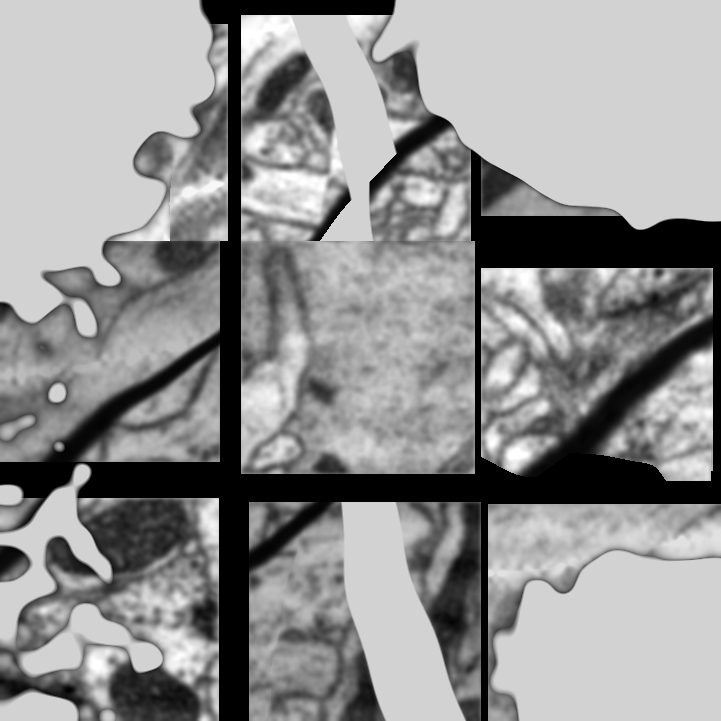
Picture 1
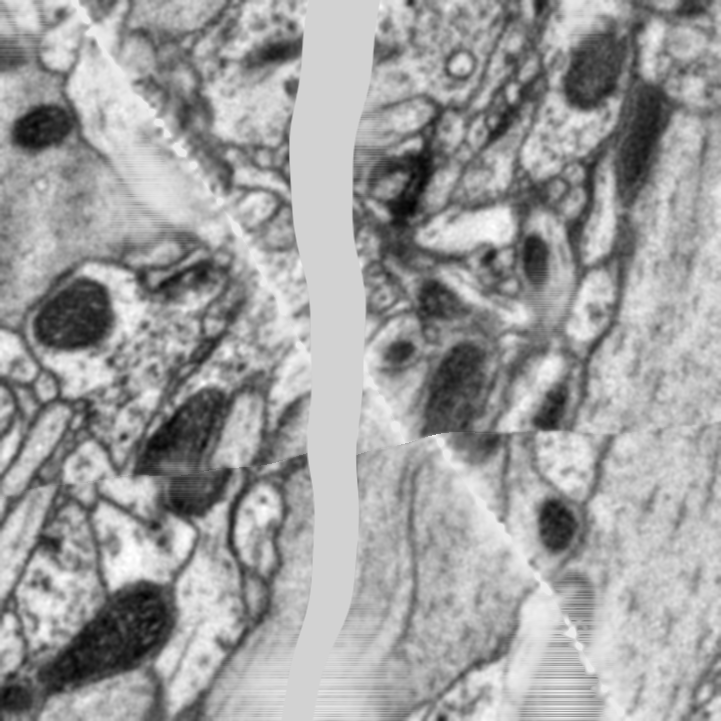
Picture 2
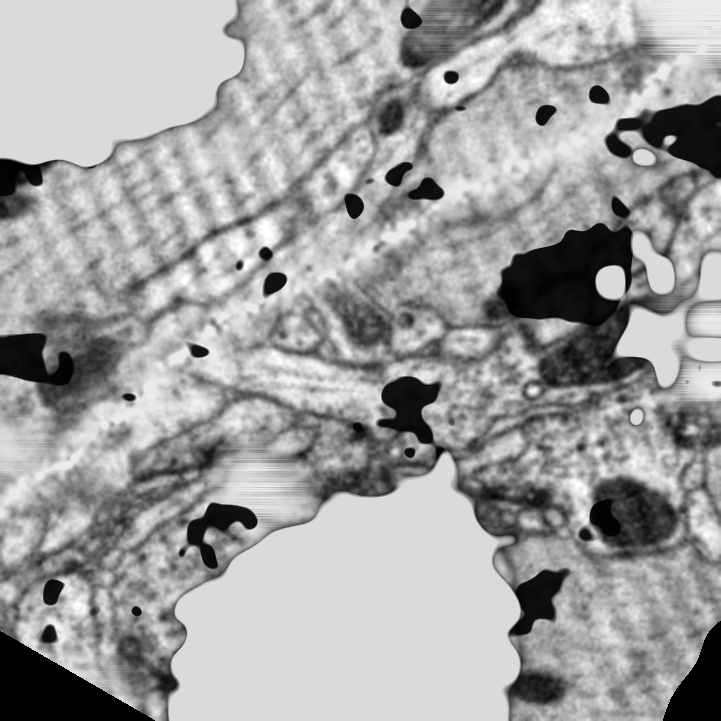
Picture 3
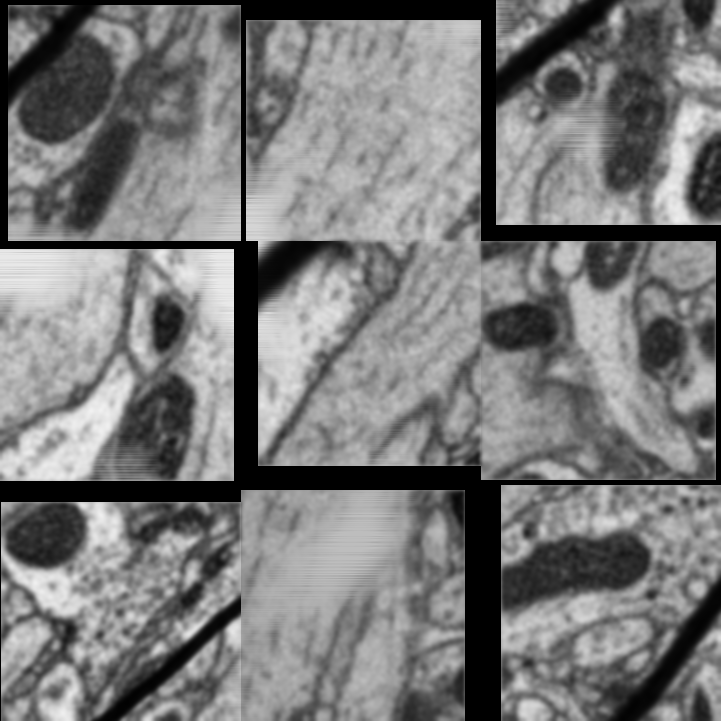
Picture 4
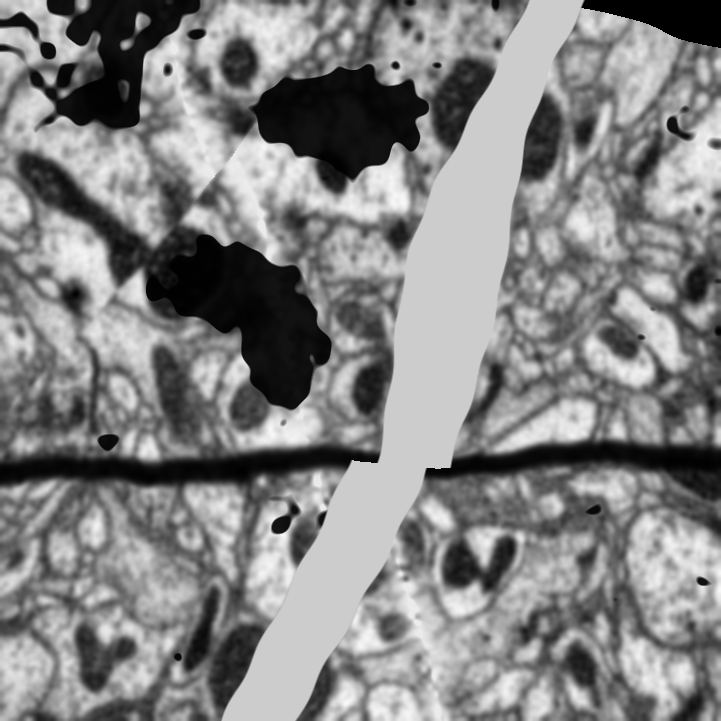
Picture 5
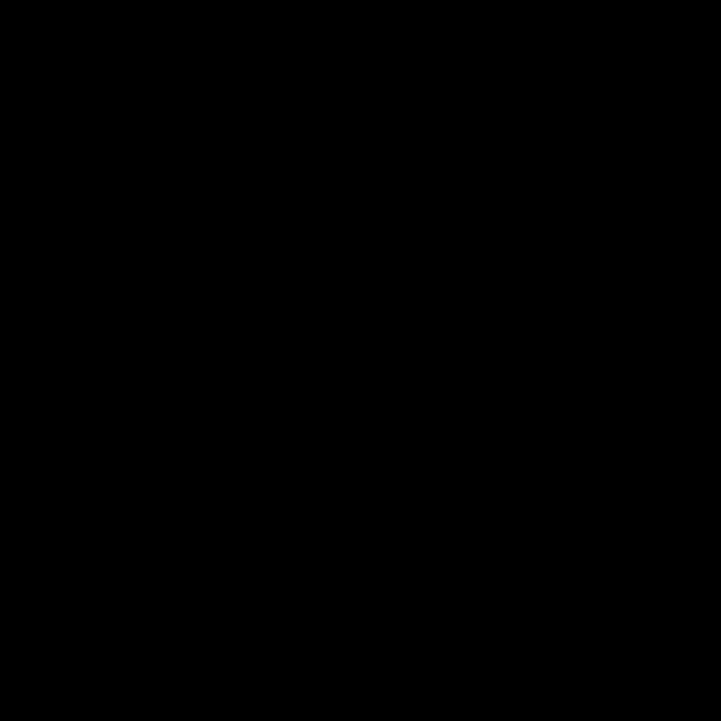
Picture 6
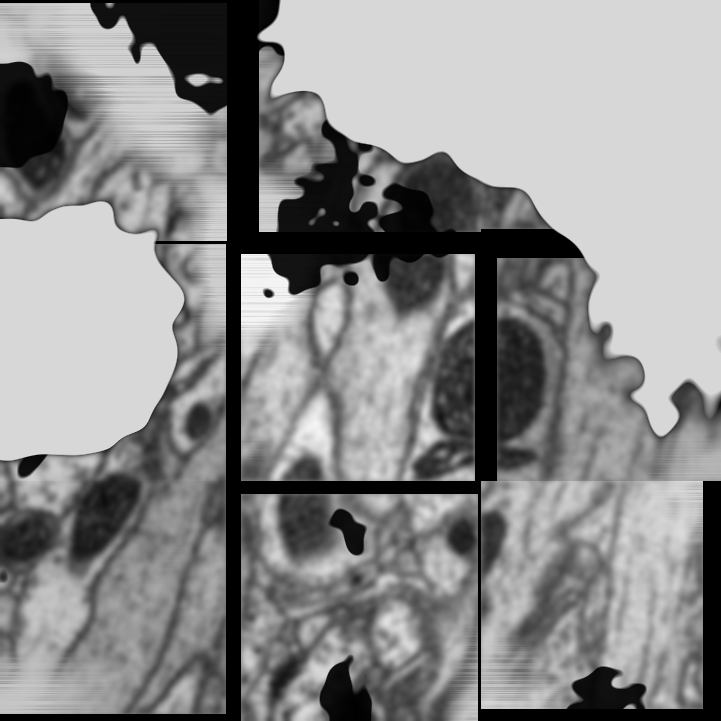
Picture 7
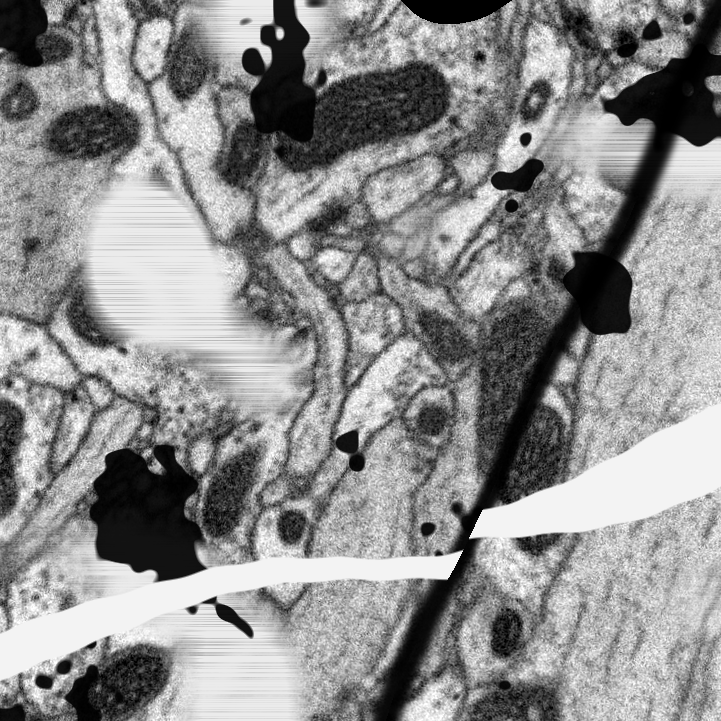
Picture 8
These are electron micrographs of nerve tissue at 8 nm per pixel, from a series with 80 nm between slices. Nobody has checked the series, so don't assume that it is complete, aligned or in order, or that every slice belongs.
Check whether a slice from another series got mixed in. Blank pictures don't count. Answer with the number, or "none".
5

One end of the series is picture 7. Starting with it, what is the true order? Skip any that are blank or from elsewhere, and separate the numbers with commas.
7, 8, 4, 2, 3, 1

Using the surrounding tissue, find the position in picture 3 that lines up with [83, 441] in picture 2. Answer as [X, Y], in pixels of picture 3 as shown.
[690, 408]

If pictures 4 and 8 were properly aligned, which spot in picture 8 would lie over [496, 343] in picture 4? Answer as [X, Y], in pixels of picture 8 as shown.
[82, 147]

